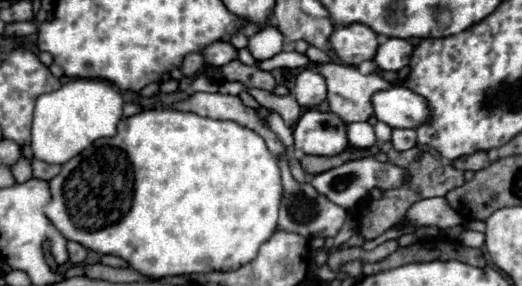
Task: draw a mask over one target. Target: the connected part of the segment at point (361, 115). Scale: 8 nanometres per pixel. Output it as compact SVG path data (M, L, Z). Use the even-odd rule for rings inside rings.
M312 64L310 70L324 76L330 82L330 110L336 112L346 124L364 122L372 116L372 92L390 88L378 74L360 74L356 66L346 64Z

